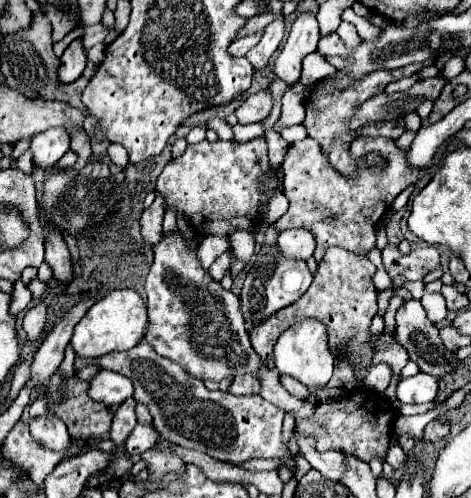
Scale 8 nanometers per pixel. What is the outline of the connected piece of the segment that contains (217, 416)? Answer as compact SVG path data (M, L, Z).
M145 339L125 353L99 357L99 365L131 379L137 403L147 405L153 415L153 427L161 439L235 465L249 459L293 459L281 437L285 411L259 395L237 397L227 391L209 391L201 379L191 379L183 367L157 355Z

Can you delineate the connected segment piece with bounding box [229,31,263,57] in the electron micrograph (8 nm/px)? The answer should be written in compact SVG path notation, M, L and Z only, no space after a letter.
M257 31L257 33L251 33L251 35L245 35L245 37L235 39L235 41L229 45L229 53L231 53L233 57L243 57L249 49L253 49L253 47L259 43L261 35L263 35L263 31Z

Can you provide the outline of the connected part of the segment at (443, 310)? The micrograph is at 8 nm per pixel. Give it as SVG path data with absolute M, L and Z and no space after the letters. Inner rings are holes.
M425 293L421 297L421 305L427 313L427 319L431 319L431 323L441 323L447 317L447 307L445 307L445 299L441 293Z

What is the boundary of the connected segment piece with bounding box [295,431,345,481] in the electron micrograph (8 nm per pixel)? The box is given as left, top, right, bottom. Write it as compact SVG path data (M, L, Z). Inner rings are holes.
M295 431L297 437L297 445L303 453L303 457L309 461L309 465L313 469L317 469L323 477L331 479L331 481L339 481L343 471L345 471L345 457L339 451L325 451L319 453L315 449L315 441L309 439L307 435L299 435L299 431Z

